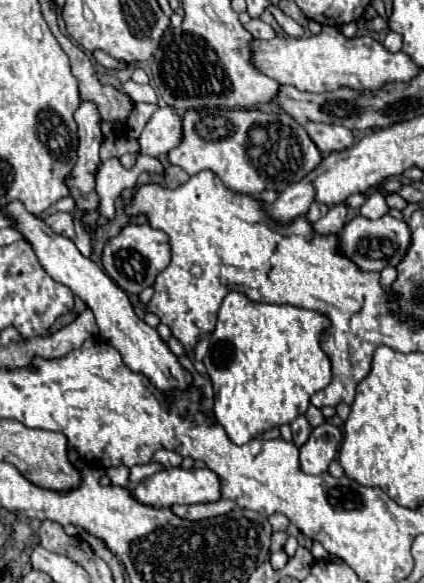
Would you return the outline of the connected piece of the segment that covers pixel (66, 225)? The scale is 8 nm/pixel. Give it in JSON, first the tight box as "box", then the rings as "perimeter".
{"box":[45,213,75,239],"perimeter":[[[53,213],[45,219],[45,223],[57,233],[57,235],[63,235],[63,237],[69,237],[69,239],[75,239],[75,229],[73,229],[73,217],[69,213]]]}

